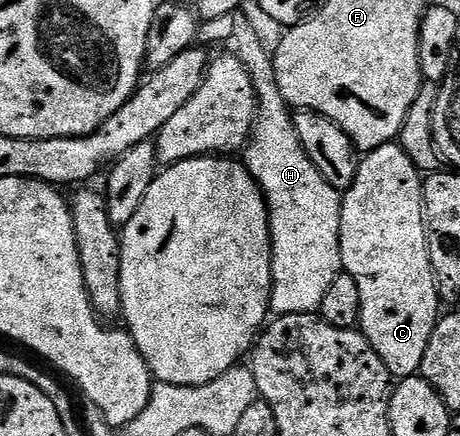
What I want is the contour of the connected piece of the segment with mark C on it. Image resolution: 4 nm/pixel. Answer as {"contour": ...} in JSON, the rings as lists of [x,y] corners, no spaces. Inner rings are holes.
{"contour":[[[400,143],[384,144],[360,157],[353,187],[343,193],[339,242],[341,267],[359,286],[360,331],[365,333],[375,354],[383,358],[383,366],[387,366],[394,378],[418,375],[423,354],[427,354],[427,342],[431,342],[431,334],[439,319],[439,297],[425,233],[423,173],[411,158],[407,158]]]}

